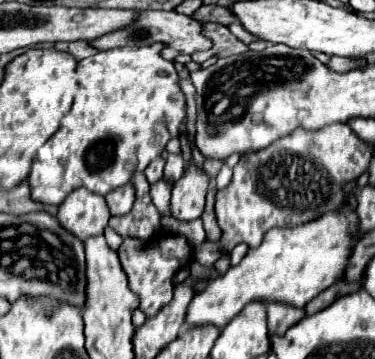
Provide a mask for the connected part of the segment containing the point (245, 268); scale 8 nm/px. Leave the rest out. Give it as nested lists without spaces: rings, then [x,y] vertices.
[[[344,204],[344,210],[328,212],[304,226],[272,228],[258,248],[248,250],[240,264],[210,280],[206,290],[192,298],[186,312],[188,326],[216,326],[222,330],[246,304],[256,300],[304,308],[306,302],[342,278],[354,236],[358,236],[358,218],[348,204]]]

